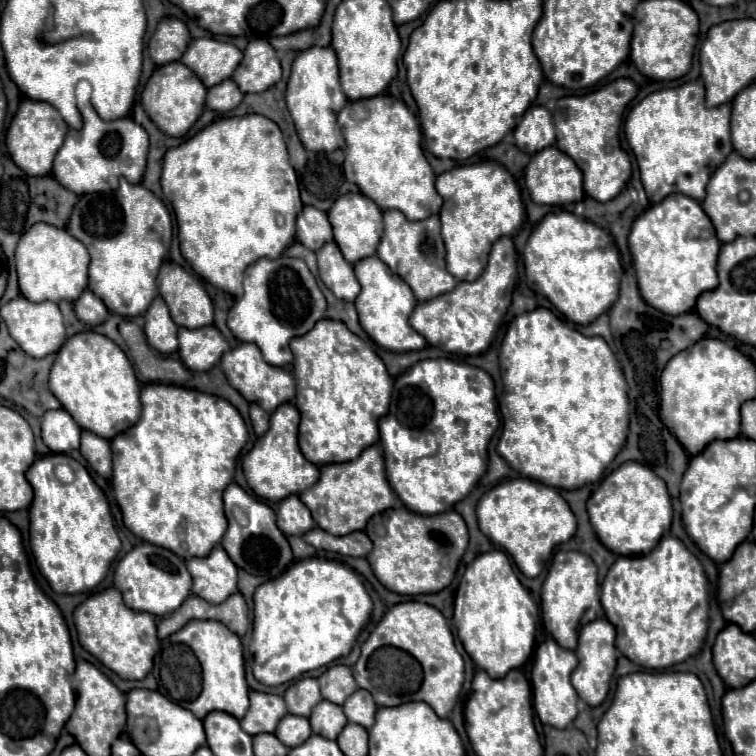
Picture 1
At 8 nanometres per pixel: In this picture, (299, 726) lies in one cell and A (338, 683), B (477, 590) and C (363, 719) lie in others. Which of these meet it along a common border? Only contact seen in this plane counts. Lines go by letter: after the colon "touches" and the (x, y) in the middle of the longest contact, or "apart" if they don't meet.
A: apart
B: apart
C: apart

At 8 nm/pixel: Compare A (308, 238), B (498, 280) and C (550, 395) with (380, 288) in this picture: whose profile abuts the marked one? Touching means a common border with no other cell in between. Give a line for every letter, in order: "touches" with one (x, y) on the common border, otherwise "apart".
A: apart
B: touches (413, 327)
C: apart

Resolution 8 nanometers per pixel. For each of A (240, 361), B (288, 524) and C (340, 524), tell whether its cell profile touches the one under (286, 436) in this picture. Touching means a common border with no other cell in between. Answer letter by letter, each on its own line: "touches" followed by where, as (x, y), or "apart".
A: touches (281, 403)
B: touches (287, 496)
C: touches (314, 483)

